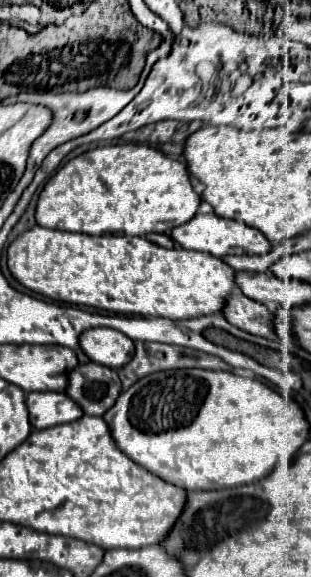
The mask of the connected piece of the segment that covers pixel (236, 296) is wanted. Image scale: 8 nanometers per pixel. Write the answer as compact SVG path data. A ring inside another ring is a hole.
M235 289L231 293L229 303L223 309L223 317L231 325L235 325L247 333L267 337L267 339L277 339L273 313L263 303L253 301L247 295L243 295L239 289Z

